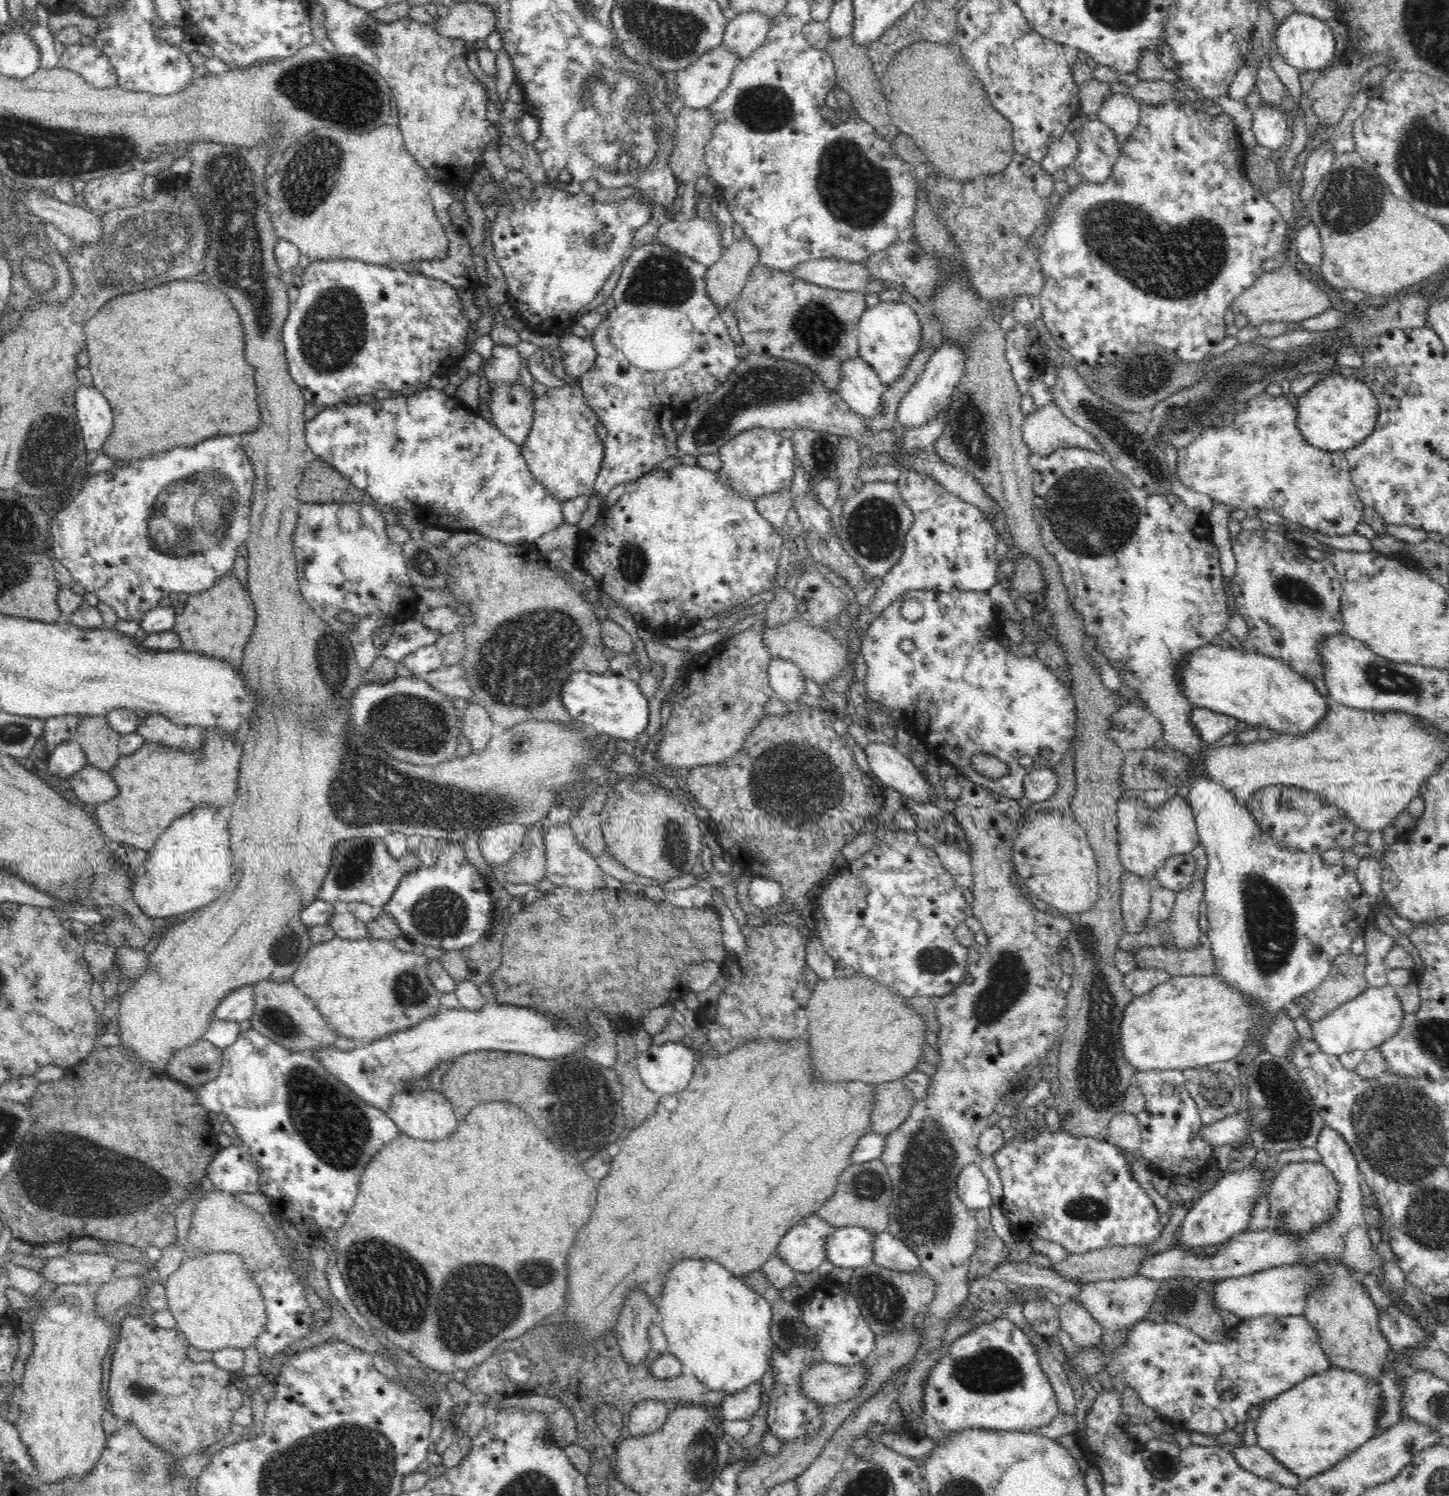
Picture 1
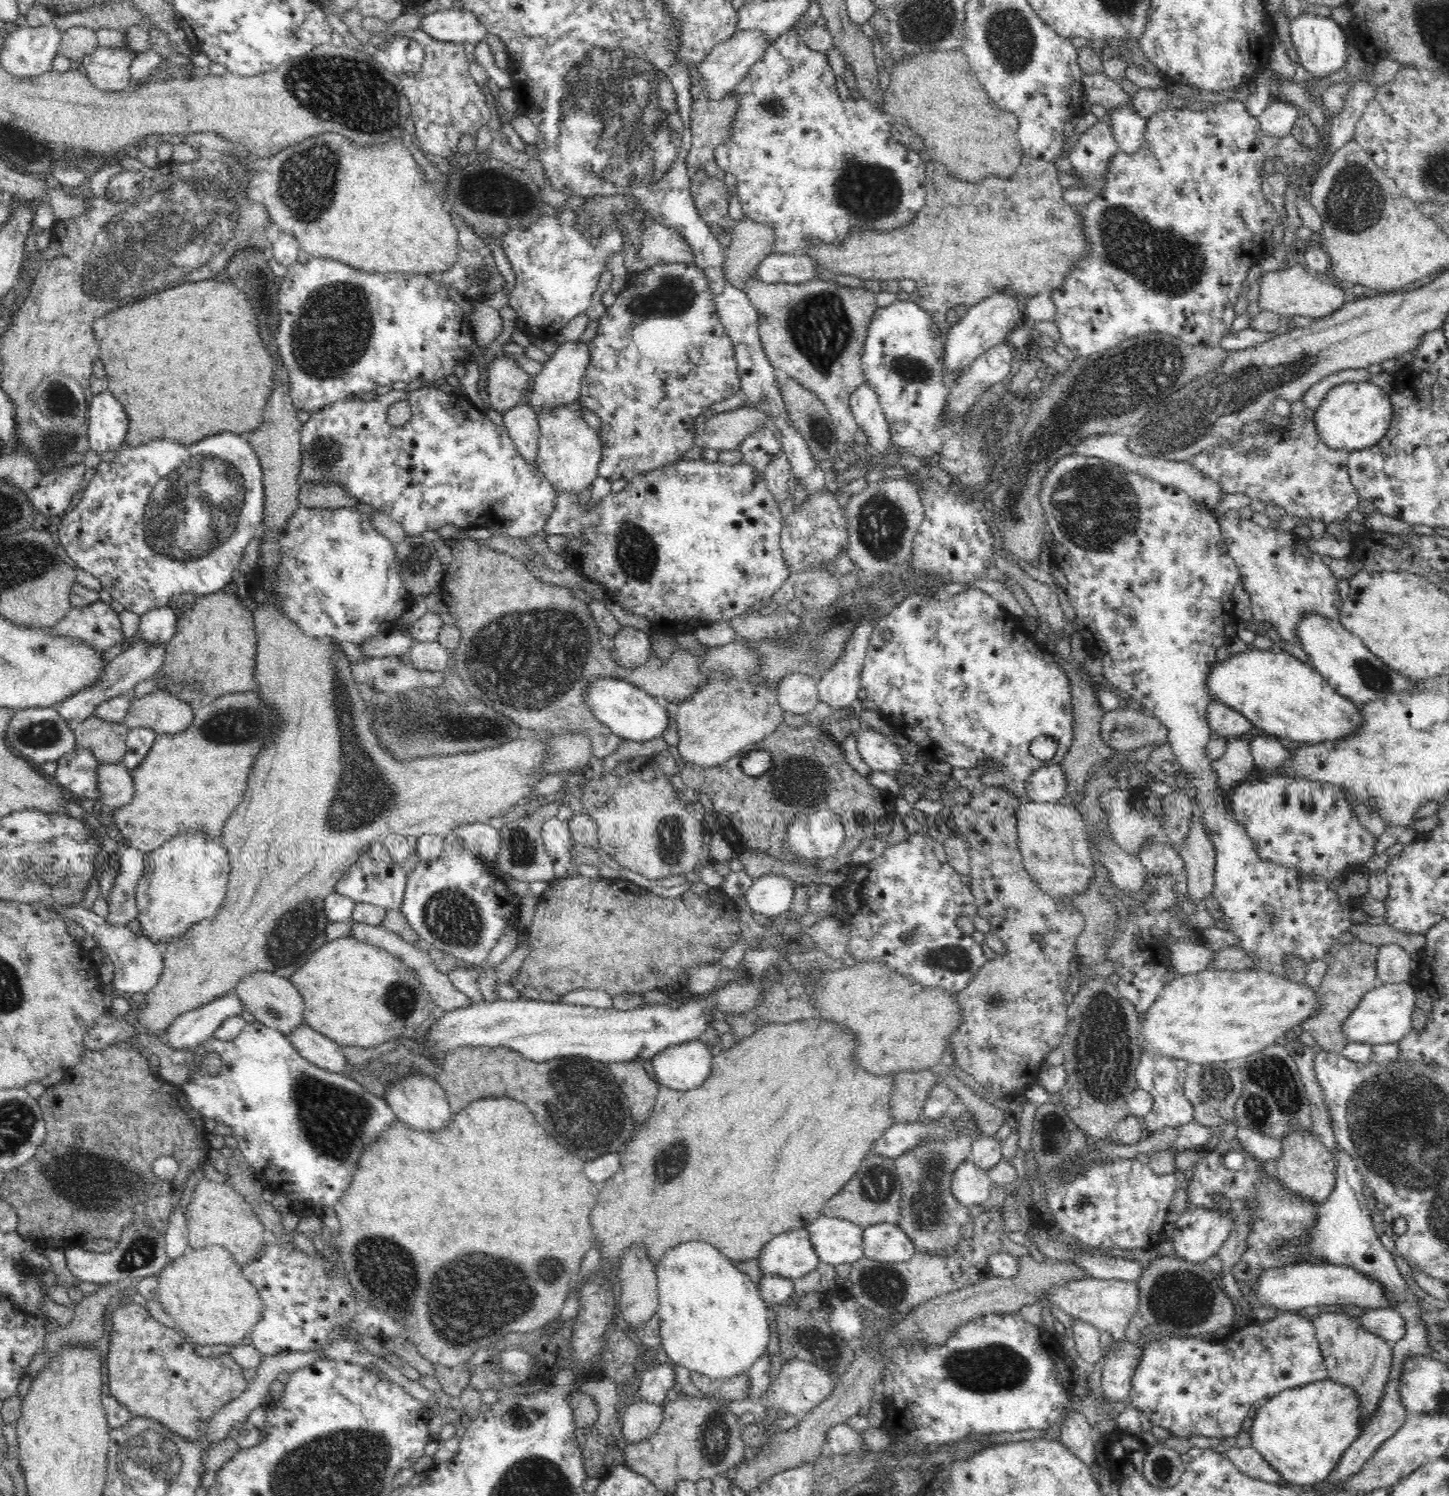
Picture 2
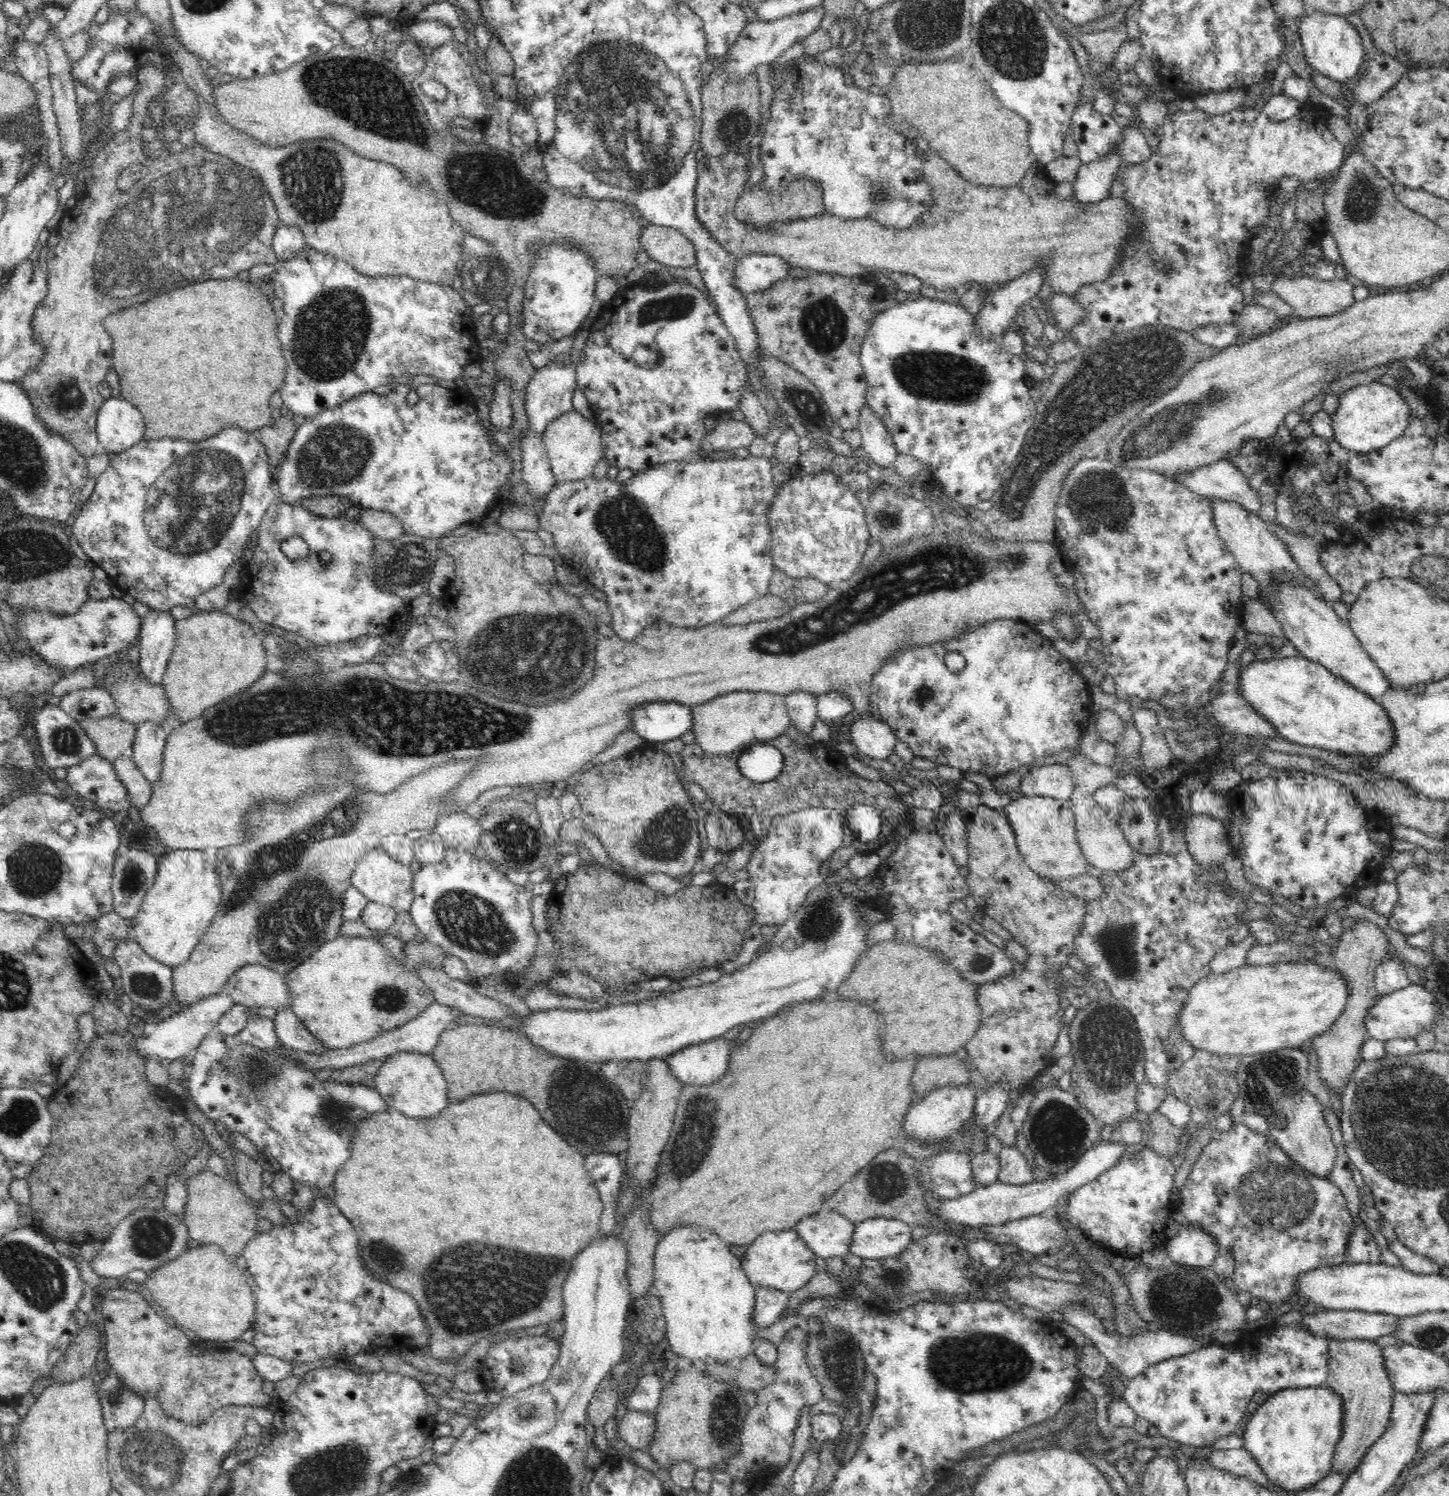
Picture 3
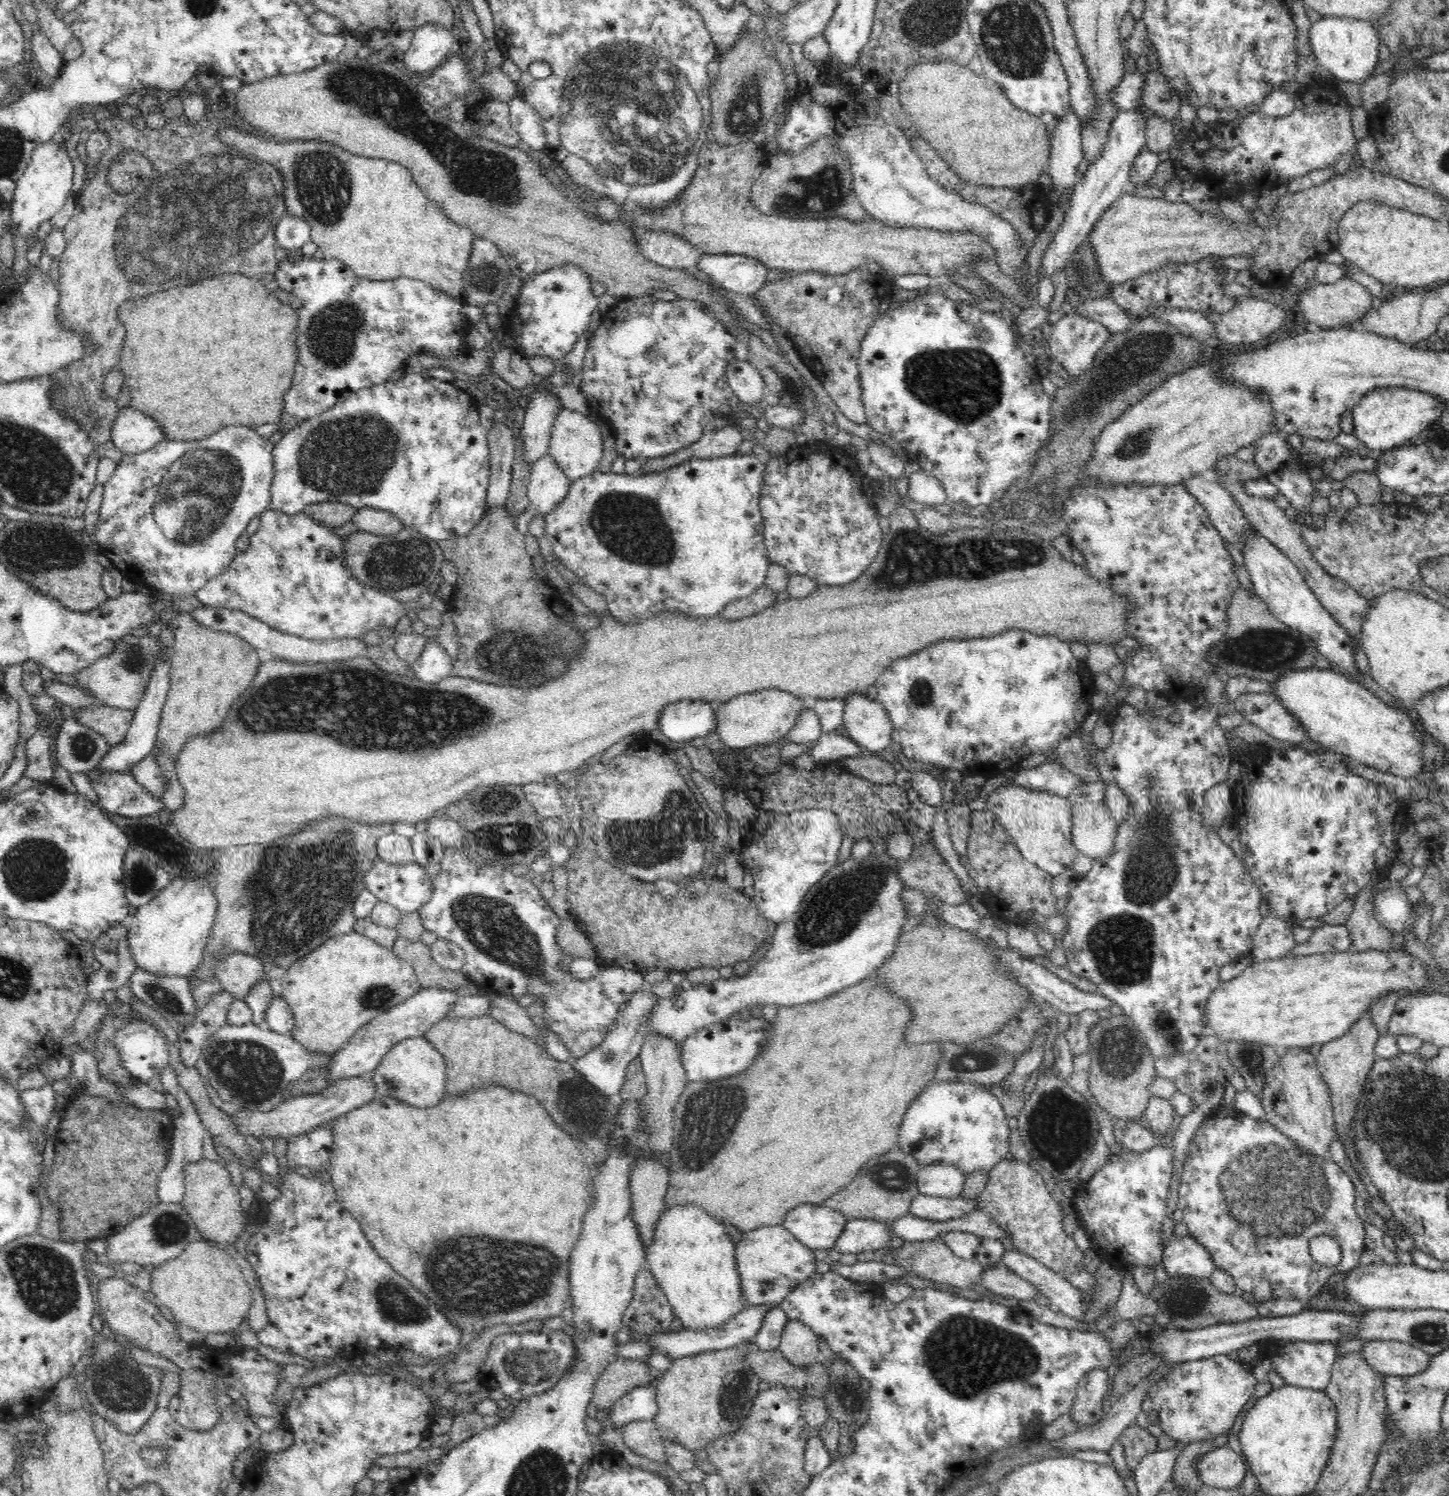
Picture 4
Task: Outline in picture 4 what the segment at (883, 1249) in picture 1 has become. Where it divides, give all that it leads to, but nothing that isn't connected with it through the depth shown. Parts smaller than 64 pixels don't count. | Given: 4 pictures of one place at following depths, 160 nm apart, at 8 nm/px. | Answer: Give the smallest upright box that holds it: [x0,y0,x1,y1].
[834,1217,892,1255]

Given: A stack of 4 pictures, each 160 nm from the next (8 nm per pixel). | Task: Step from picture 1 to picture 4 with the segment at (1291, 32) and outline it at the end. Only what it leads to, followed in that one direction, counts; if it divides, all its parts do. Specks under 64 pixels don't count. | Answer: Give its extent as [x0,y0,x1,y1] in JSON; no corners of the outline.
[1309,16,1379,83]

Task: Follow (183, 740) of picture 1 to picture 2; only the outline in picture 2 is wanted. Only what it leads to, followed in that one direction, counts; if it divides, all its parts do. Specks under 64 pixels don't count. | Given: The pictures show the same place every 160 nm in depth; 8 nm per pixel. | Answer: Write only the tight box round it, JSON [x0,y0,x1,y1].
[124,691,195,737]

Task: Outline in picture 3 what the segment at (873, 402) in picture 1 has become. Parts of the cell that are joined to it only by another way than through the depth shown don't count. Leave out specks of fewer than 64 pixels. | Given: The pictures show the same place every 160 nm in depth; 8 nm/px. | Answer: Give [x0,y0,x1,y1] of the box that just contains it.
[858,404,898,469]

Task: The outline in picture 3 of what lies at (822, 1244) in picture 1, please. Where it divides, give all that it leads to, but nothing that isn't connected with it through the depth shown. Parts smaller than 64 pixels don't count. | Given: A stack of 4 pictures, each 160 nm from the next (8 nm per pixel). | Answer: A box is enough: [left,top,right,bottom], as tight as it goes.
[741,1229,816,1293]

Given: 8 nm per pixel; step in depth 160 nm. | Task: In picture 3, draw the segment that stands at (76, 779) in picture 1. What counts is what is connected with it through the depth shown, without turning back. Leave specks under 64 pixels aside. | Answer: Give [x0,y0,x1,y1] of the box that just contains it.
[112,755,152,811]

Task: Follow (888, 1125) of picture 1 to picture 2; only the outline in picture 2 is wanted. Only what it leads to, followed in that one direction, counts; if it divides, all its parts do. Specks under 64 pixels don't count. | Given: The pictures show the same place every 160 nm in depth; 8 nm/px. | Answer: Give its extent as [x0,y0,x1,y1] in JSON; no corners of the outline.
[890,1069,938,1124]

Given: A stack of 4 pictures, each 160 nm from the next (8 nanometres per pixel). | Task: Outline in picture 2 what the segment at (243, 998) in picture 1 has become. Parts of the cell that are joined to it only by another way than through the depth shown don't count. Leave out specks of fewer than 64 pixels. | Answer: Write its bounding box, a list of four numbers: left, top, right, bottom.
[162,992,244,1049]

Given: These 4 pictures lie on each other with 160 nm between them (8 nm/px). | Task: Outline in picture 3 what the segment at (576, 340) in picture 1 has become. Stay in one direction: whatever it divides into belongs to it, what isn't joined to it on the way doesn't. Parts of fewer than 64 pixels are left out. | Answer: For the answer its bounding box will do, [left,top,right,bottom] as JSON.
[525,361,577,436]

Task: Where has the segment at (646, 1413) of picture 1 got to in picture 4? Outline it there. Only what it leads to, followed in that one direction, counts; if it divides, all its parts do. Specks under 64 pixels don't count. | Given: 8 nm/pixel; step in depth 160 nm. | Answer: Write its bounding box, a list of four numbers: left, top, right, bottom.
[621,1419,666,1464]

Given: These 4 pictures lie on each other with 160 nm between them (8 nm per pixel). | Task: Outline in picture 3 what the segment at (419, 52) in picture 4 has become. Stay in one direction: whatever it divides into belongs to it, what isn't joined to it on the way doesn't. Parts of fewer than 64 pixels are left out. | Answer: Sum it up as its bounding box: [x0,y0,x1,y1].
[406,20,453,51]

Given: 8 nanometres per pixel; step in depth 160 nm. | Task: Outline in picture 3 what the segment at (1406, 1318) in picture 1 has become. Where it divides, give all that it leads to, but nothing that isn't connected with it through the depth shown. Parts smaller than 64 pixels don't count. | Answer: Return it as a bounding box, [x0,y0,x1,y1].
[1302,1310,1398,1339]

